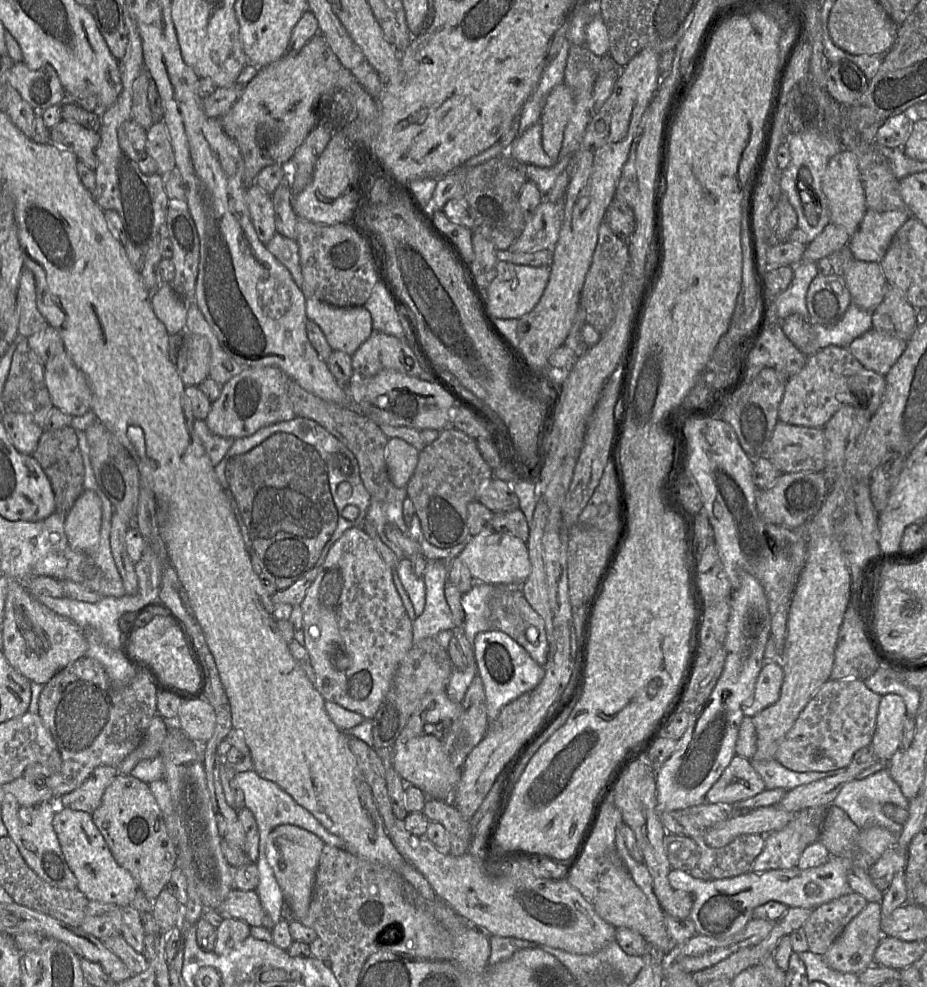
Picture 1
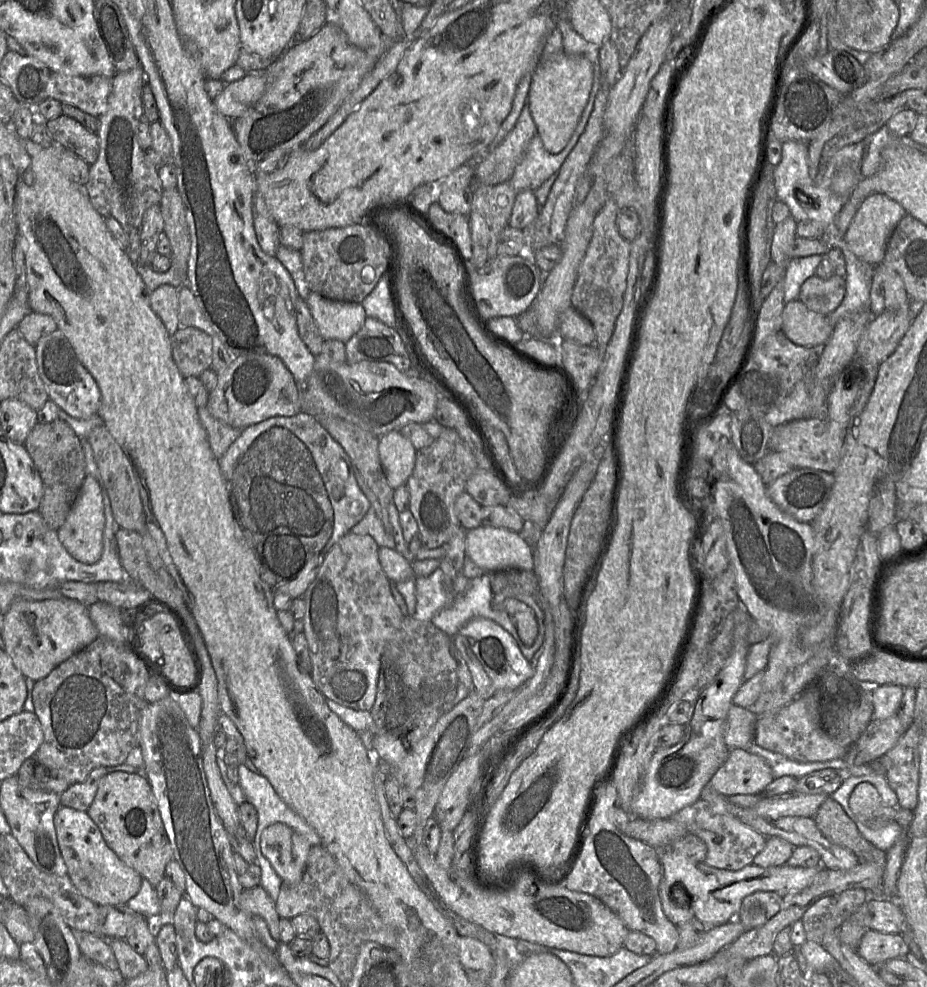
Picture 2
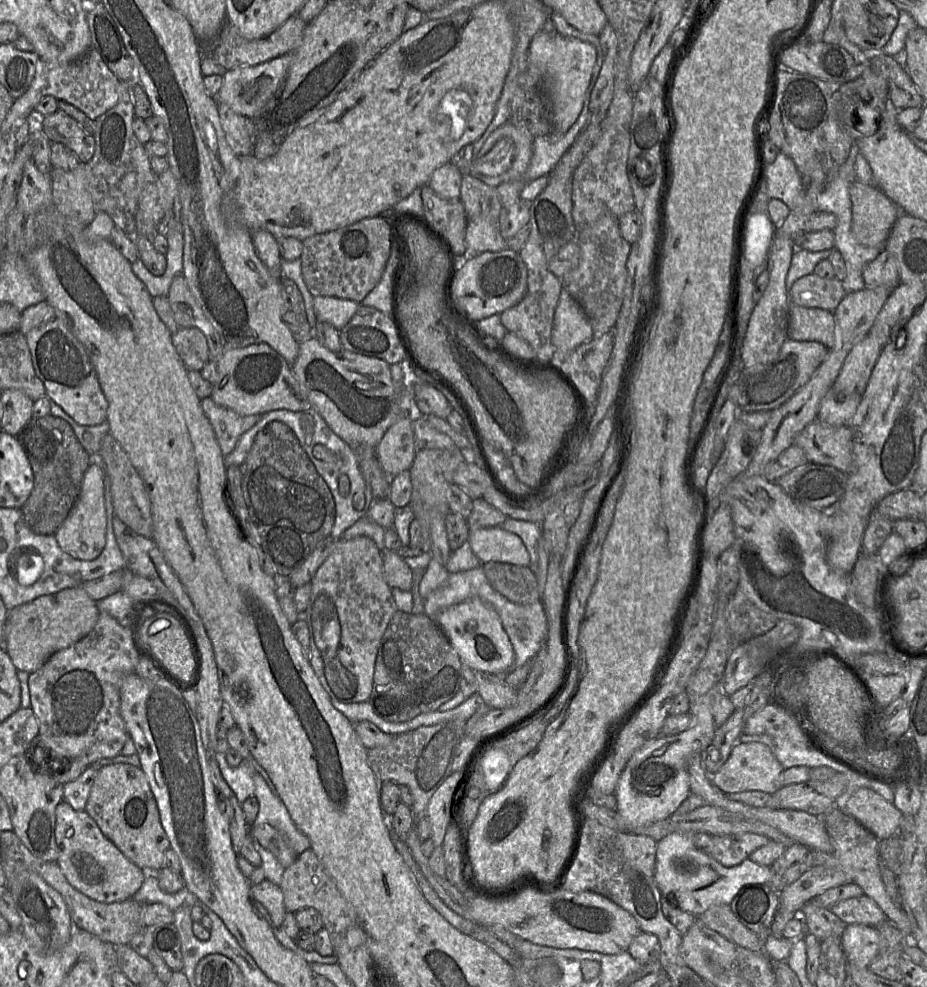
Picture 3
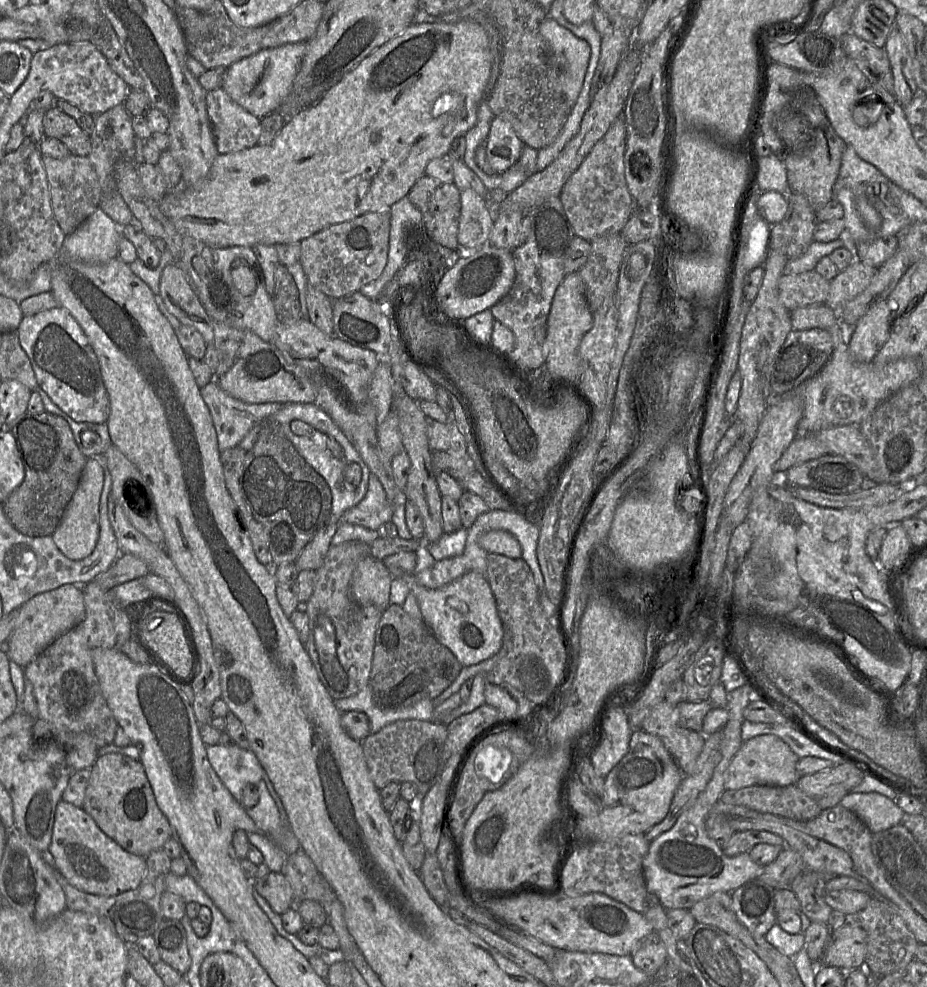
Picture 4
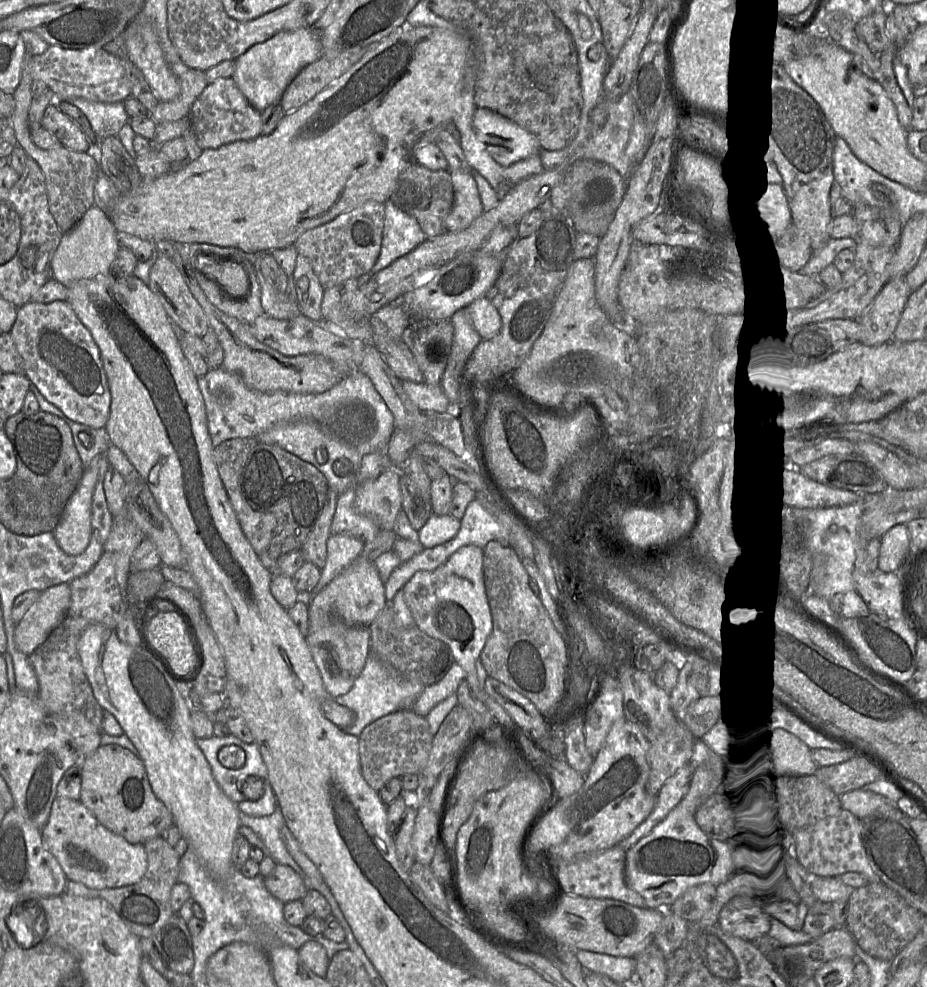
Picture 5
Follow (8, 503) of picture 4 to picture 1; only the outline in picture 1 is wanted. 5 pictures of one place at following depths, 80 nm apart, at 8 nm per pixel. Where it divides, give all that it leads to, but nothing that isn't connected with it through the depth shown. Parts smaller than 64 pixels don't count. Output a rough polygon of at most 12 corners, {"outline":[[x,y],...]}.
{"outline":[[70,426],[43,430],[32,454],[55,512],[84,491],[84,462]]}

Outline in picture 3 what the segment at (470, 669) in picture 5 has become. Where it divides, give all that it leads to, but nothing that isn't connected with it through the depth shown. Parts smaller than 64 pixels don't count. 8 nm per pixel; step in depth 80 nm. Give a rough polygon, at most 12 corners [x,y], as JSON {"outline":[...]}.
{"outline":[[479,598],[436,623],[462,664],[495,675],[514,667],[499,615]]}

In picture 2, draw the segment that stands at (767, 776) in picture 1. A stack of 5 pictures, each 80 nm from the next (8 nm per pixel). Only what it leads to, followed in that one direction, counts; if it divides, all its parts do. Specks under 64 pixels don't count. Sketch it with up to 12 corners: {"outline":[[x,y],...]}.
{"outline":[[755,742],[748,750],[766,760],[774,779],[799,779],[817,770],[843,770],[845,758],[824,762],[795,762]]}

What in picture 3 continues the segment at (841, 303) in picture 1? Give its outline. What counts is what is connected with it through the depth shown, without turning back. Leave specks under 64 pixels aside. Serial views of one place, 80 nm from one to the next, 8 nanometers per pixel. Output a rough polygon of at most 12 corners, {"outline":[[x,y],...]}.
{"outline":[[814,272],[788,290],[791,303],[833,313],[842,281]]}

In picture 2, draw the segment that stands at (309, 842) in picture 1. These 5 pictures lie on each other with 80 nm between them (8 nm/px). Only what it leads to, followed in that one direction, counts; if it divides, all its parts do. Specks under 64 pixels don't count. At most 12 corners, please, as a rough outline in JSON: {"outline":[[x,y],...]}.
{"outline":[[275,823],[260,847],[282,882],[301,880],[312,847]]}

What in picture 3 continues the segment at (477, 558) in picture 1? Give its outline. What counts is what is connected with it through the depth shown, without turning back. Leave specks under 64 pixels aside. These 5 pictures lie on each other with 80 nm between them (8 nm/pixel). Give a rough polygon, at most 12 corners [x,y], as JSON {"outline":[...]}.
{"outline":[[498,526],[469,531],[482,564],[530,564],[521,538]]}

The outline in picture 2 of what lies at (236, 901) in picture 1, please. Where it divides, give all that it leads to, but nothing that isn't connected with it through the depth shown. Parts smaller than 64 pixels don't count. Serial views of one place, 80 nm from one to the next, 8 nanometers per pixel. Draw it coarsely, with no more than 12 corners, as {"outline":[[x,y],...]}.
{"outline":[[260,885],[242,889],[237,908],[266,922],[279,940],[281,917]]}

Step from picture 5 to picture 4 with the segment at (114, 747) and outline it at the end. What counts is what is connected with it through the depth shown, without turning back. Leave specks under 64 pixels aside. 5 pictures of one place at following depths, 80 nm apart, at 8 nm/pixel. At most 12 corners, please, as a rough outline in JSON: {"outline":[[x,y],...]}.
{"outline":[[108,753],[82,808],[129,853],[163,849],[172,829],[140,760]]}

